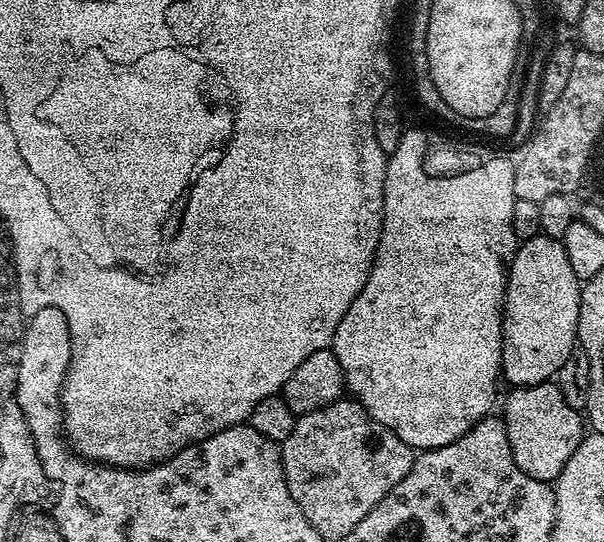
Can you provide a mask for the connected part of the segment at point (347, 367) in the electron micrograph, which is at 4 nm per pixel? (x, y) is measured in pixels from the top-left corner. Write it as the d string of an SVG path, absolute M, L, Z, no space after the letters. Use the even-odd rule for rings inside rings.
M414 125L409 129L403 130L402 136L400 137L400 145L396 145L396 149L386 160L382 232L380 233L380 241L376 249L374 268L370 270L370 276L364 285L364 289L352 301L352 305L348 305L348 313L344 313L344 317L340 317L340 325L336 325L332 350L342 366L342 377L349 394L353 396L357 402L361 403L362 408L366 410L373 419L380 421L380 425L392 429L392 433L396 433L396 437L400 437L400 441L404 441L410 447L417 449L419 452L423 452L431 451L437 447L443 447L444 445L452 445L452 441L464 437L464 433L471 431L480 420L487 418L487 416L491 414L490 406L494 403L494 386L497 385L498 379L500 383L500 376L502 375L502 306L506 300L506 277L510 270L510 262L514 259L514 252L517 251L520 241L514 236L514 226L512 225L512 209L514 208L515 200L513 162L490 163L490 167L482 167L482 171L474 171L474 175L462 175L462 179L446 179L446 183L433 183L432 180L426 179L426 175L422 175L420 160L422 160L422 135L418 135L418 125Z

